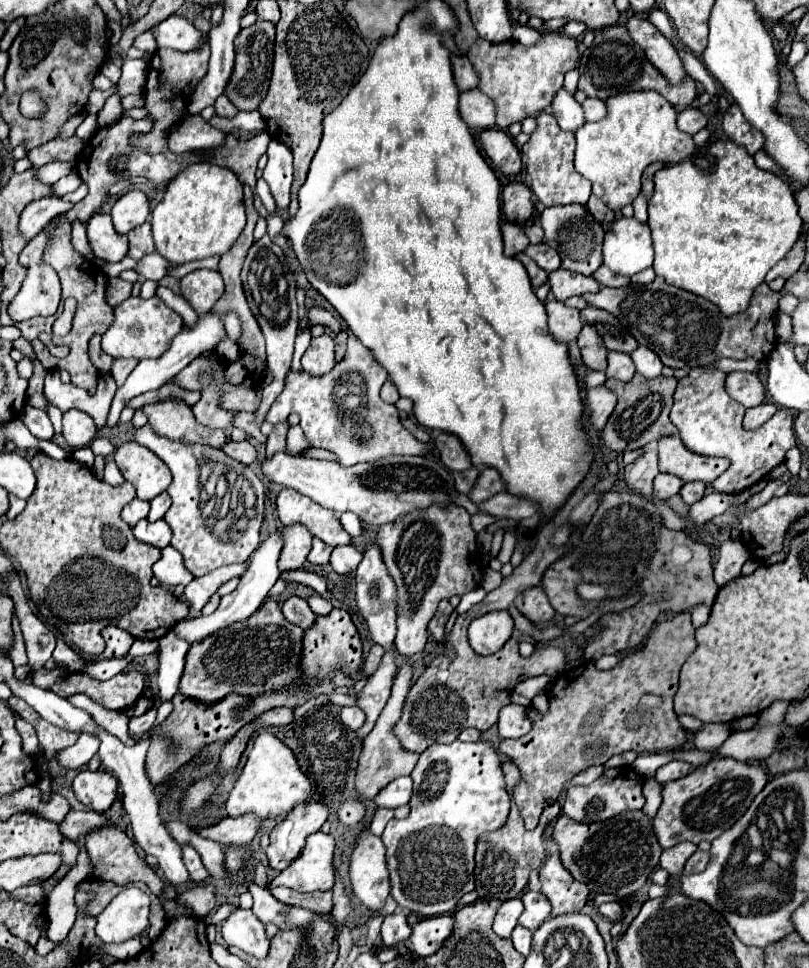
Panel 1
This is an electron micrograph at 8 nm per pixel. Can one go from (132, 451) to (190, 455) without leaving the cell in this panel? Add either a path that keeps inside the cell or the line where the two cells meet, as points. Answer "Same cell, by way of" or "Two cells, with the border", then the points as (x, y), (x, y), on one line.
Two cells, with the border (135, 441), (157, 454), (171, 471), (172, 482), (169, 484), (167, 491)

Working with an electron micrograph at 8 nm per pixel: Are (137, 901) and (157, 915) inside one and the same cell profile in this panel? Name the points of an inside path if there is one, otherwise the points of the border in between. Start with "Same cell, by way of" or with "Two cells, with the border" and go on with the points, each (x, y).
Two cells, with the border (129, 886), (145, 891), (149, 895), (150, 924), (148, 930)

